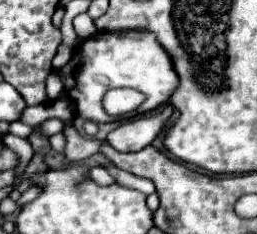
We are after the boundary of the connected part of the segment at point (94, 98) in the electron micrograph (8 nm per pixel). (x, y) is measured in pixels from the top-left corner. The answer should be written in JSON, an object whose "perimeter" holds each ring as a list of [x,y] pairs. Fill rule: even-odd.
{"perimeter":[[[105,31],[97,33],[89,39],[85,39],[81,45],[73,49],[73,57],[67,65],[53,71],[61,81],[69,95],[69,99],[75,103],[77,115],[81,115],[85,121],[95,123],[109,123],[113,117],[109,117],[103,107],[101,99],[105,91],[113,87],[135,87],[139,93],[145,95],[143,105],[139,107],[139,113],[157,109],[159,105],[165,105],[169,99],[169,93],[175,91],[177,85],[177,73],[171,65],[171,57],[159,43],[155,41],[155,35],[149,31]]]}

